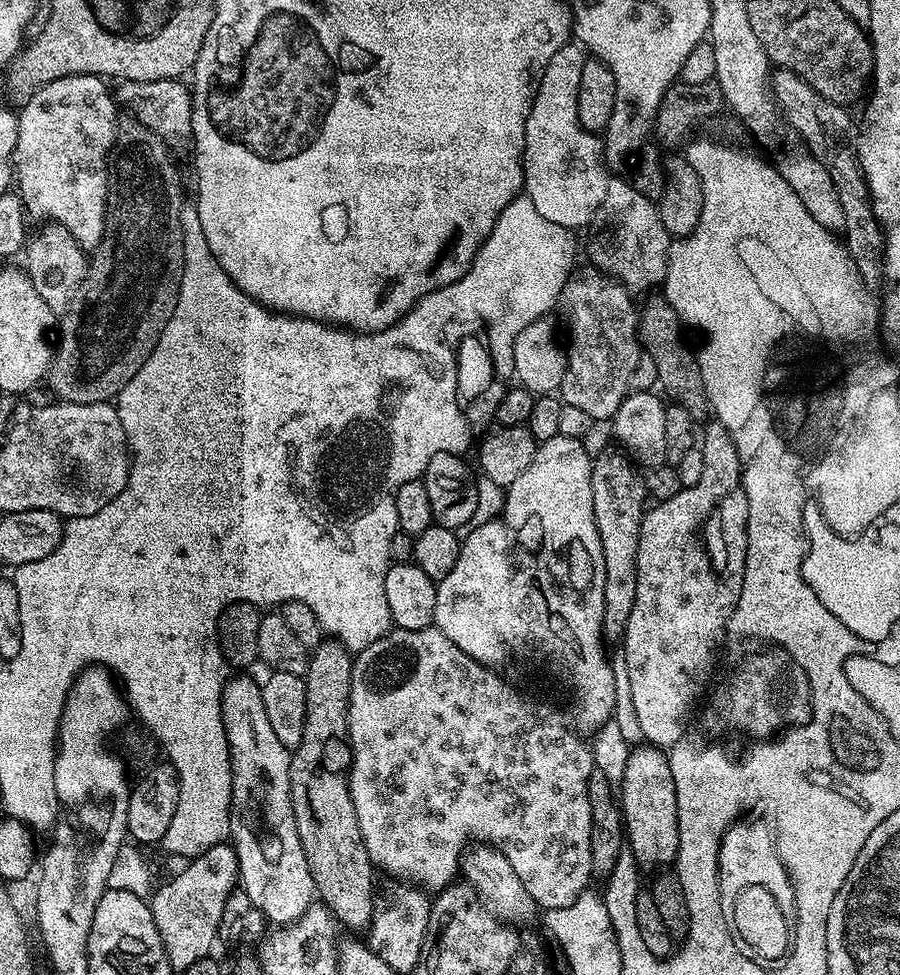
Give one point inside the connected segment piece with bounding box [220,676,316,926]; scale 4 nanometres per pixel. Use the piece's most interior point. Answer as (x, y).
(274, 874)

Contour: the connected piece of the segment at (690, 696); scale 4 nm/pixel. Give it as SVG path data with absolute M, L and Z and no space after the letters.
M718 422L711 423L703 425L702 439L698 444L703 459L703 471L698 482L694 486L683 488L678 494L674 494L674 498L653 503L644 513L642 534L638 538L636 601L634 602L634 610L630 610L630 622L626 622L622 641L622 651L626 656L626 665L630 672L630 695L634 698L635 713L638 714L638 726L642 728L644 740L651 747L661 750L670 750L679 744L676 736L680 736L680 728L684 728L684 716L688 716L688 711L692 708L692 700L696 700L696 692L700 692L700 684L704 684L704 680L708 676L708 668L712 668L712 652L716 652L716 640L720 641L720 632L724 632L724 620L728 620L728 612L732 612L732 604L736 604L736 592L740 592L740 575L744 573L746 566L748 503L744 489L744 469L738 450L734 446L732 436L726 430L726 426L722 426Z

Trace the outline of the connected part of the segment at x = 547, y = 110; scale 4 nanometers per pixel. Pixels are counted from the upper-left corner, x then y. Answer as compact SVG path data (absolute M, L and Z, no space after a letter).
M569 42L546 62L532 109L524 131L523 195L534 202L534 210L557 226L573 230L587 229L592 223L610 179L604 159L604 141L597 133L588 132L578 120L578 81L586 52L579 43Z

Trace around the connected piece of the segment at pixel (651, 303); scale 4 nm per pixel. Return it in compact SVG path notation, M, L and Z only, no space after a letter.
M652 294L645 300L648 301L641 303L638 308L638 335L642 352L649 355L654 362L659 387L664 387L663 395L671 403L682 405L697 422L703 421L704 411L707 413L710 405L696 353L691 347L688 349L688 344L684 341L686 329L681 324L674 306L670 306L664 295Z

